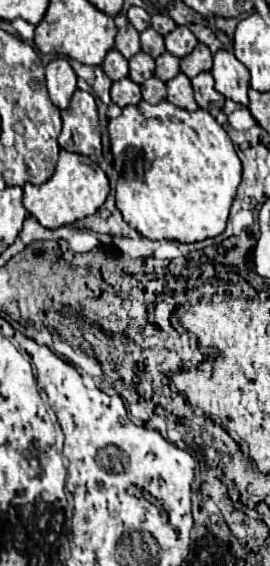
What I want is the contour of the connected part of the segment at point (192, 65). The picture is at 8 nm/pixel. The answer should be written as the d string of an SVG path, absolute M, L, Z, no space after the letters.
M197 44L191 54L181 58L181 72L187 78L195 78L199 72L207 72L213 66L213 54L205 44Z

